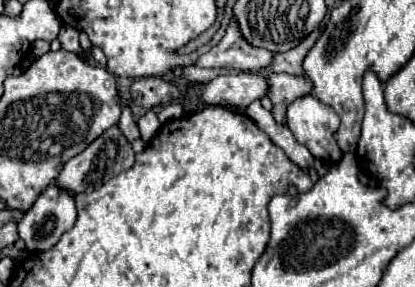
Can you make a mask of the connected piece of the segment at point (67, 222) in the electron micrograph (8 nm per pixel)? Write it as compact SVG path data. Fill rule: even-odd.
M49 185L19 221L19 237L29 251L47 251L75 221L75 195L57 185Z

